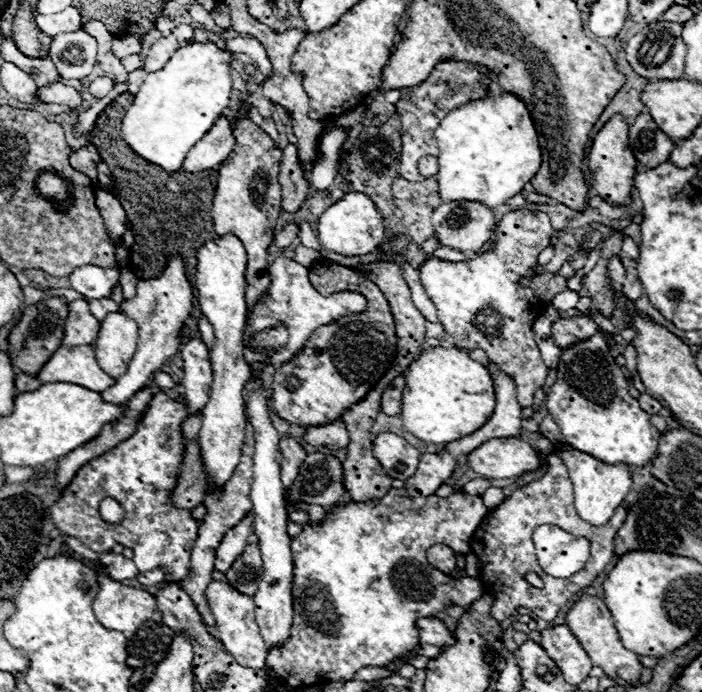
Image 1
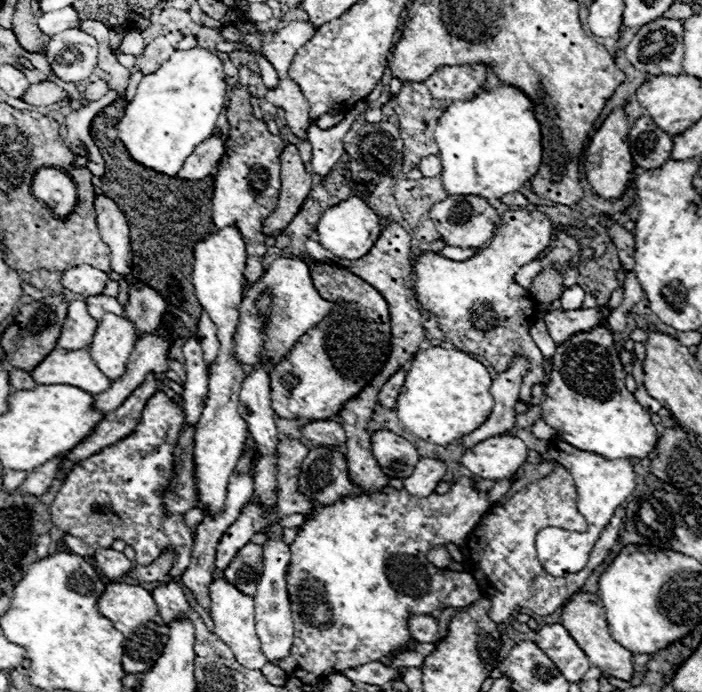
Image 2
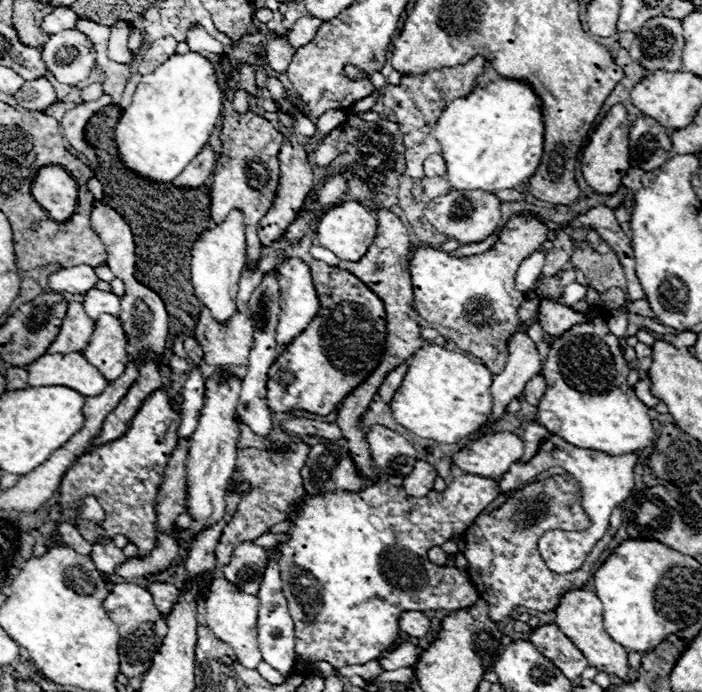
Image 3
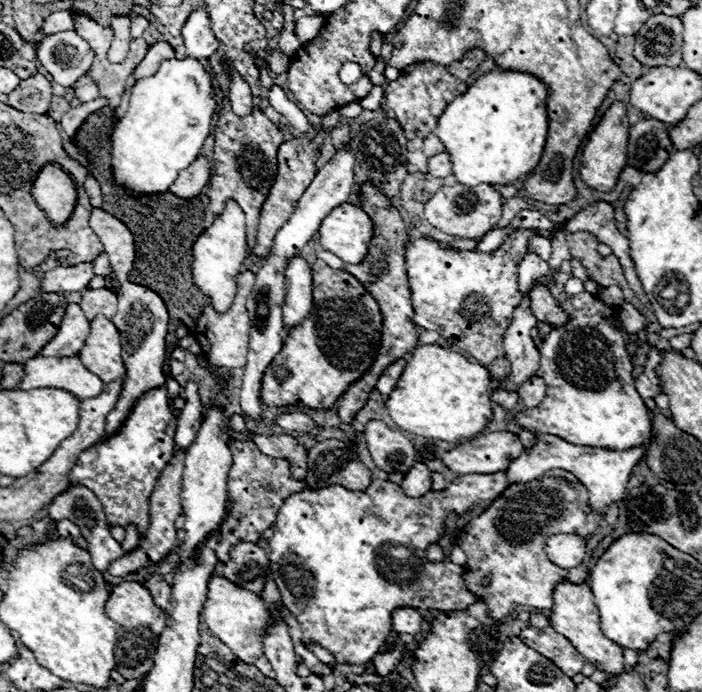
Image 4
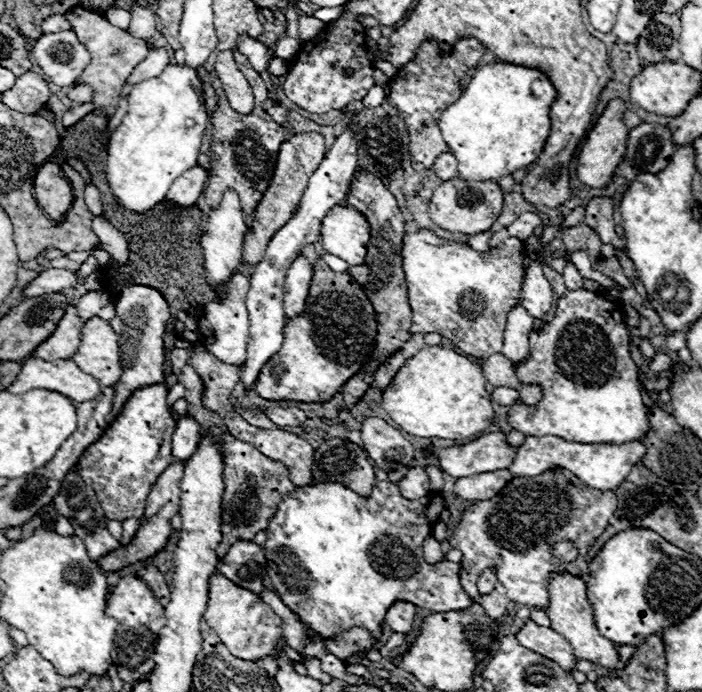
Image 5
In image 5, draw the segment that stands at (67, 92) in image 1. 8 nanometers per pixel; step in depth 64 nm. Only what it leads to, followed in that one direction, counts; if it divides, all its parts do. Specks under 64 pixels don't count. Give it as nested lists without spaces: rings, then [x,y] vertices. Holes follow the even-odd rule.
[[[26,72],[24,76],[18,76],[16,84],[8,92],[2,94],[2,102],[16,112],[36,114],[48,104],[50,94],[48,82],[40,74]]]

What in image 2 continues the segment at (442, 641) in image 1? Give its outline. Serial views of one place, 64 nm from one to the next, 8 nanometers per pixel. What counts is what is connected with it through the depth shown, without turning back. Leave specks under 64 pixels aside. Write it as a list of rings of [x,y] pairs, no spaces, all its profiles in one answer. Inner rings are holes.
[[[412,616],[408,620],[408,628],[416,642],[432,642],[432,644],[440,642],[438,622],[432,616]]]

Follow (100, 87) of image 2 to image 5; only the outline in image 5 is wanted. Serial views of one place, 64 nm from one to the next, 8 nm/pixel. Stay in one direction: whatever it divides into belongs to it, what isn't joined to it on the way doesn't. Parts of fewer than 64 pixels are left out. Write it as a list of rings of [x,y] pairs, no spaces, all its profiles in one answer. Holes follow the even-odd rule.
[[[88,84],[74,86],[74,88],[70,90],[70,94],[78,96],[78,102],[80,102],[80,104],[84,104],[84,102],[90,102],[90,100],[92,100],[92,88],[90,88]]]

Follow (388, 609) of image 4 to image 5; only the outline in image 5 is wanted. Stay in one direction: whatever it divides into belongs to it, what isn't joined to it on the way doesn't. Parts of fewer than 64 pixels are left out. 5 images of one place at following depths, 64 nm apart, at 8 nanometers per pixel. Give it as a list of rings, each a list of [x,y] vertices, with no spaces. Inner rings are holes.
[[[488,472],[484,476],[466,476],[464,480],[456,480],[454,482],[454,494],[458,498],[466,498],[466,500],[490,500],[492,496],[496,496],[496,492],[500,492],[508,480],[512,480],[510,472]],[[330,482],[330,484],[308,484],[308,486],[300,486],[296,488],[294,492],[288,492],[284,496],[284,500],[280,502],[278,506],[278,512],[274,514],[274,518],[270,520],[268,524],[268,540],[264,544],[264,552],[266,552],[266,560],[268,560],[268,578],[276,590],[276,594],[280,596],[280,600],[314,632],[318,634],[320,638],[328,640],[328,638],[334,638],[336,634],[340,632],[346,632],[354,626],[360,626],[360,628],[366,628],[370,630],[370,636],[374,640],[374,644],[380,640],[382,636],[382,624],[384,624],[384,618],[386,618],[386,612],[388,608],[398,602],[398,600],[406,600],[406,602],[412,602],[424,610],[430,610],[430,612],[448,612],[448,610],[462,610],[462,608],[468,608],[474,600],[464,592],[464,588],[460,586],[460,564],[454,564],[454,562],[446,562],[446,564],[428,564],[422,556],[422,544],[424,540],[432,534],[432,528],[434,528],[434,522],[440,518],[442,510],[444,510],[444,496],[442,494],[430,494],[430,496],[424,496],[416,502],[412,500],[404,500],[404,496],[400,496],[400,490],[394,482],[376,482],[376,486],[372,488],[372,496],[364,498],[364,496],[358,496],[356,492],[352,492],[350,488],[344,488],[342,484],[336,484],[336,482]]]

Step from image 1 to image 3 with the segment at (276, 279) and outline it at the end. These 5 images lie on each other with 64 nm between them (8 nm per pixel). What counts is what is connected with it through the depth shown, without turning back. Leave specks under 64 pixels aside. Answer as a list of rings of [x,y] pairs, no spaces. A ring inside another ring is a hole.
[[[288,258],[284,262],[278,262],[274,272],[280,276],[280,324],[276,326],[276,348],[284,350],[290,340],[298,336],[298,332],[304,332],[308,324],[314,320],[314,316],[320,310],[320,300],[316,296],[310,266],[300,258]],[[244,270],[239,282],[239,291],[237,296],[236,316],[230,318],[228,324],[220,324],[212,318],[208,308],[202,308],[196,324],[194,338],[204,350],[204,362],[210,366],[246,366],[248,364],[248,354],[253,345],[253,331],[255,328],[254,320],[250,316],[248,301],[251,294],[258,287],[263,279],[264,273],[261,271]]]

